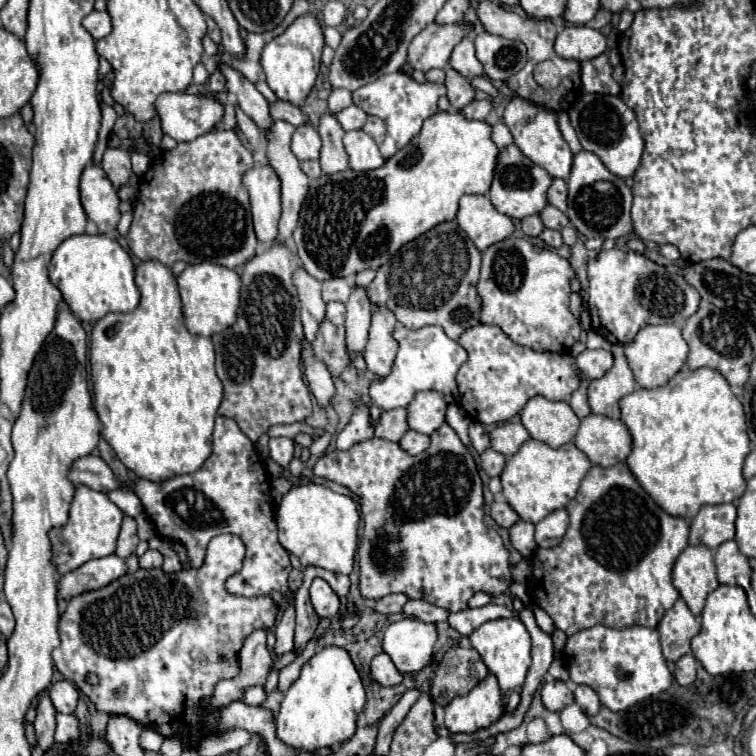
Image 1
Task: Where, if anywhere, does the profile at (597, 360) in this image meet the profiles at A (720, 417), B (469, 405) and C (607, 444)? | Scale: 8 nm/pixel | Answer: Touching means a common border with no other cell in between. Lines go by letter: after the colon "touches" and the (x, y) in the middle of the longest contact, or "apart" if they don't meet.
A: apart
B: touches (578, 366)
C: apart

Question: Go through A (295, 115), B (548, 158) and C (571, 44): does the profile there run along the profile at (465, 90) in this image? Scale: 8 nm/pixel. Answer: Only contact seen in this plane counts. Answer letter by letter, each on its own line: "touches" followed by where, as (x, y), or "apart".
A: apart
B: apart
C: apart

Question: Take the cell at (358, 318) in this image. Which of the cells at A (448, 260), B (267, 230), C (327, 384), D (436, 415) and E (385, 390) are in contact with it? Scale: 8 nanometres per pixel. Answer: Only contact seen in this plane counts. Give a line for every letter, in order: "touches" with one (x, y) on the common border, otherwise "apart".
A: touches (368, 298)
B: apart
C: apart
D: apart
E: apart

